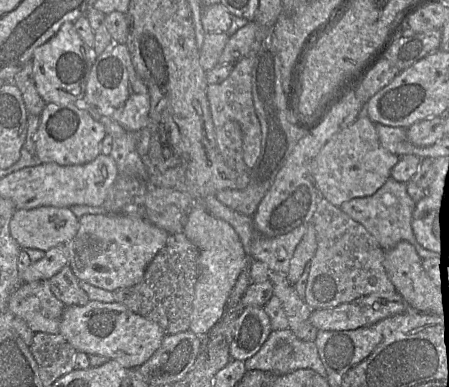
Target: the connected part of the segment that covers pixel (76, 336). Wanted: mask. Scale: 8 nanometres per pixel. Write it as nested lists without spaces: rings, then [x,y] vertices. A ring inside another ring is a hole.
[[[89,300],[83,306],[65,306],[59,334],[77,351],[114,359],[128,368],[137,368],[146,362],[166,335],[157,322],[134,313],[124,304],[98,300]]]

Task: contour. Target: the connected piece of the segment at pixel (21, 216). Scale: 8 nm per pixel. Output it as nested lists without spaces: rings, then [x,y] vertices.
[[[41,206],[17,209],[10,221],[10,234],[21,249],[44,252],[67,244],[77,233],[79,218],[68,207]]]

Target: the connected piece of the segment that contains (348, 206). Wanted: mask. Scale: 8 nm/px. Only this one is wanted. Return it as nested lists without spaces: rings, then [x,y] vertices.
[[[389,177],[373,195],[353,198],[340,207],[352,219],[362,224],[385,251],[392,249],[401,241],[419,245],[412,229],[415,203],[408,195],[405,184],[392,177]]]

